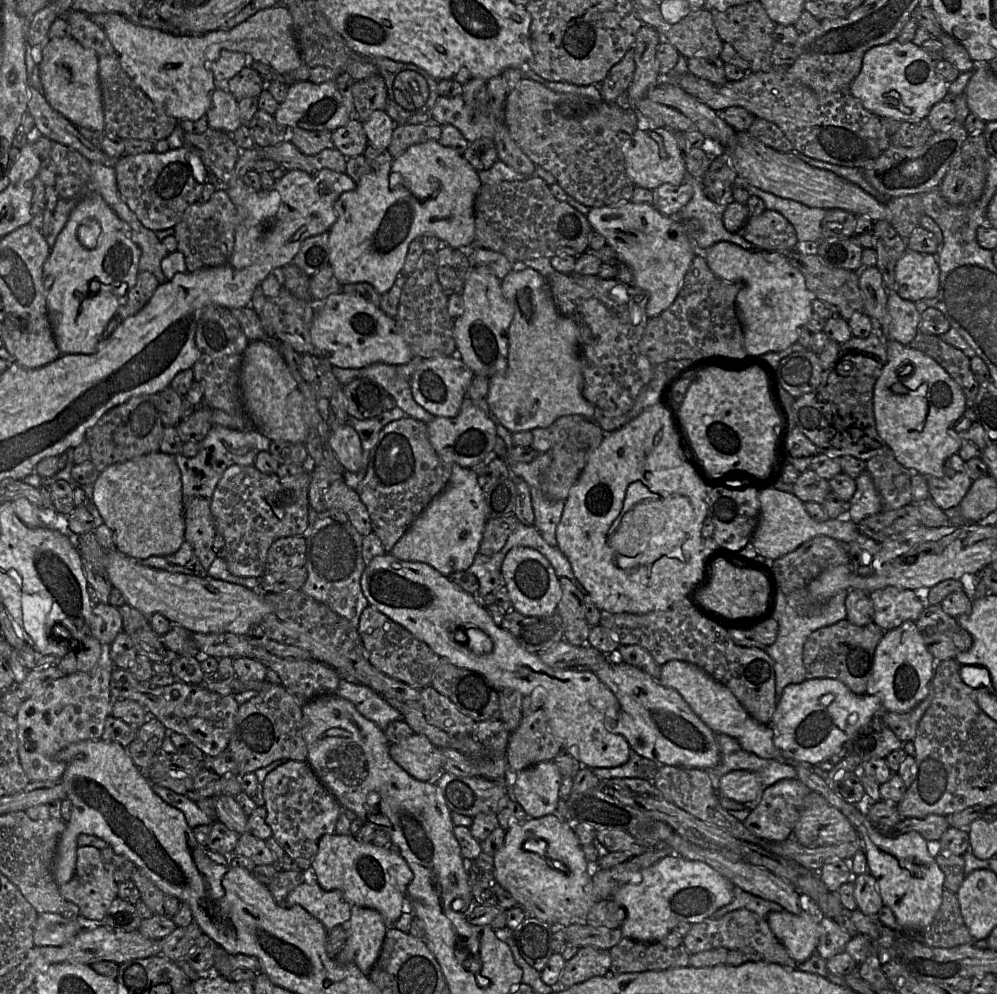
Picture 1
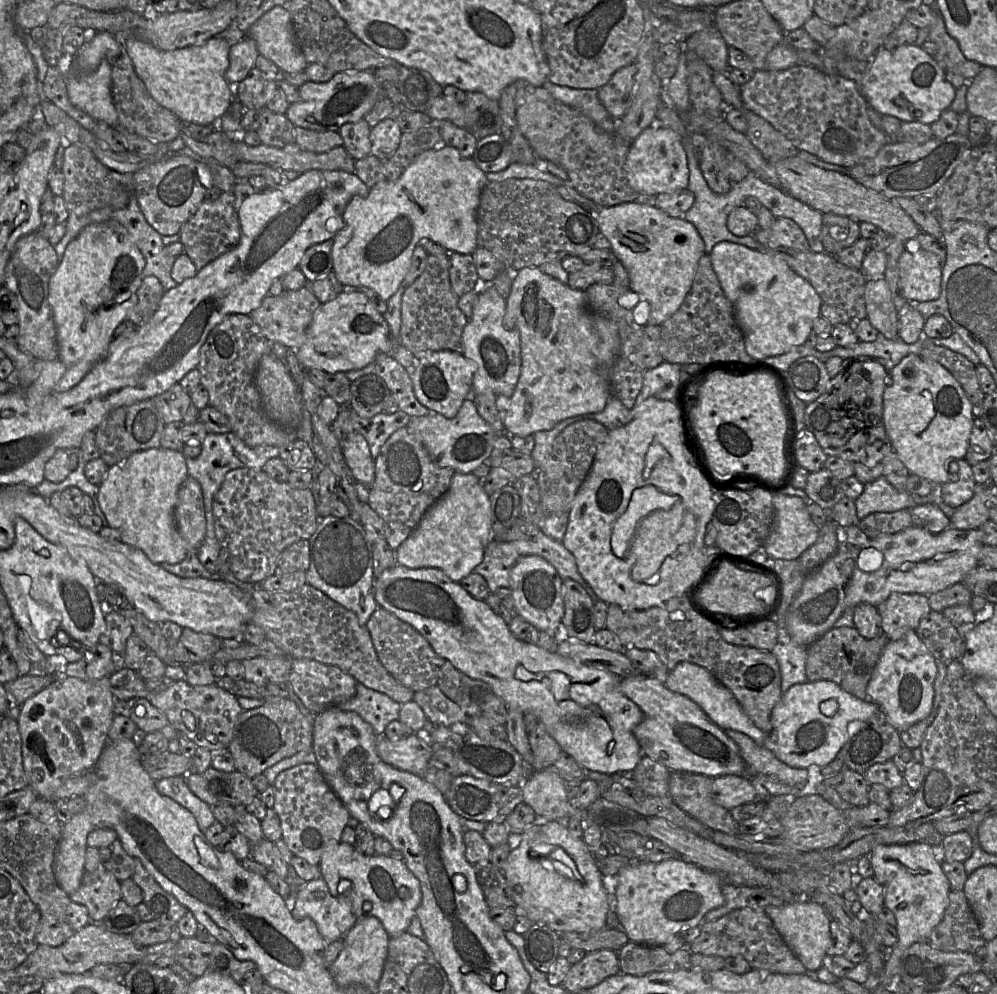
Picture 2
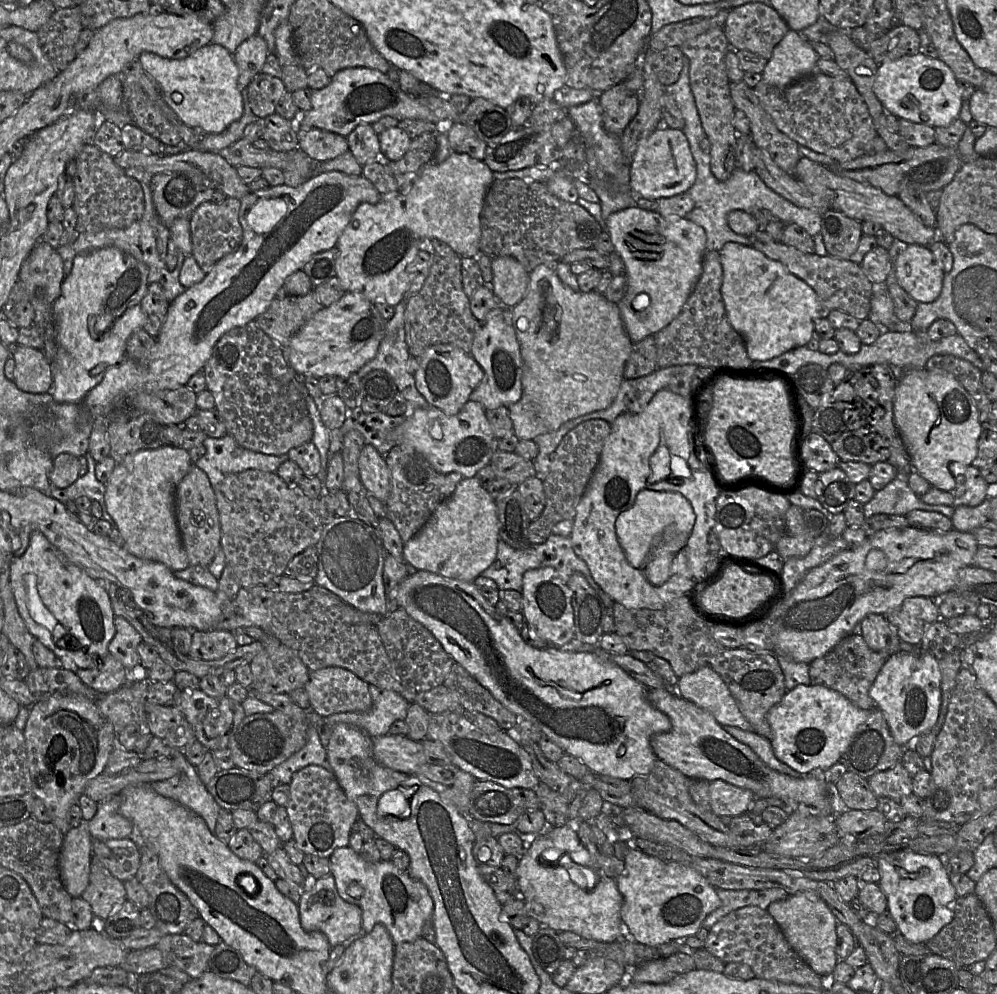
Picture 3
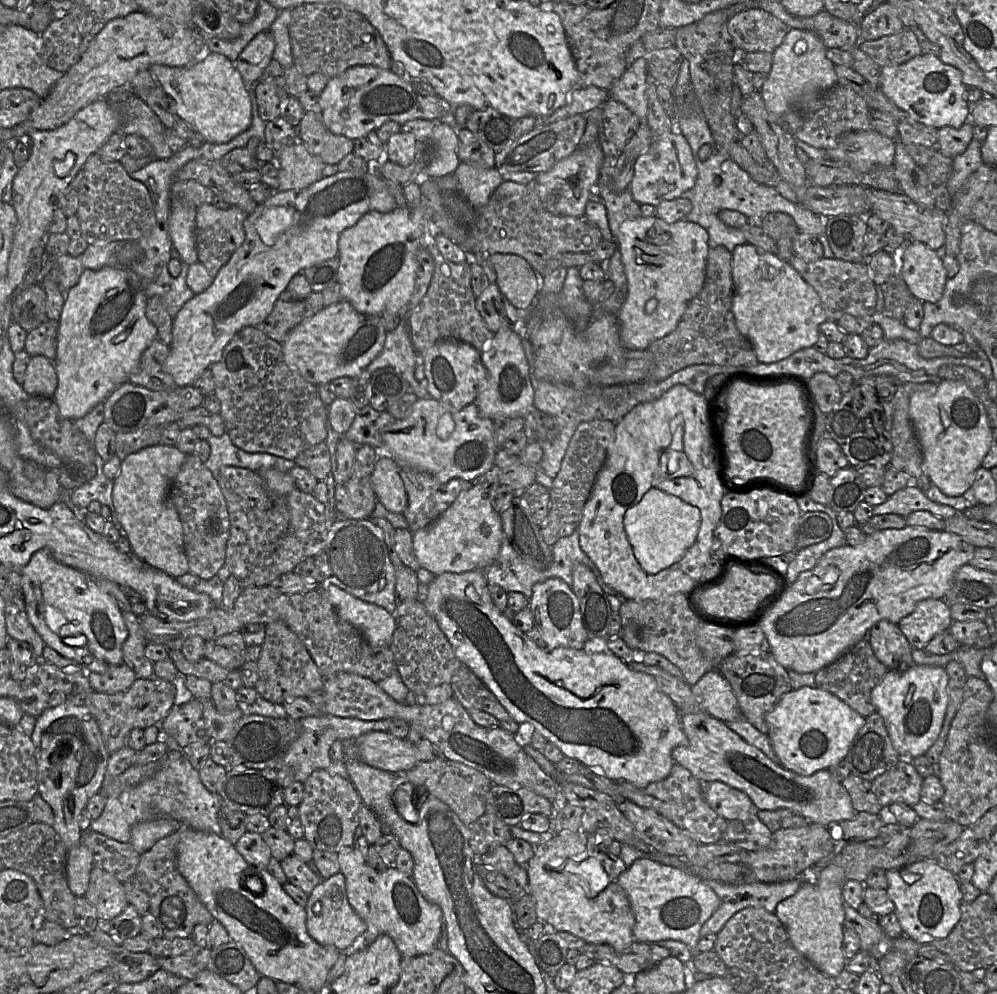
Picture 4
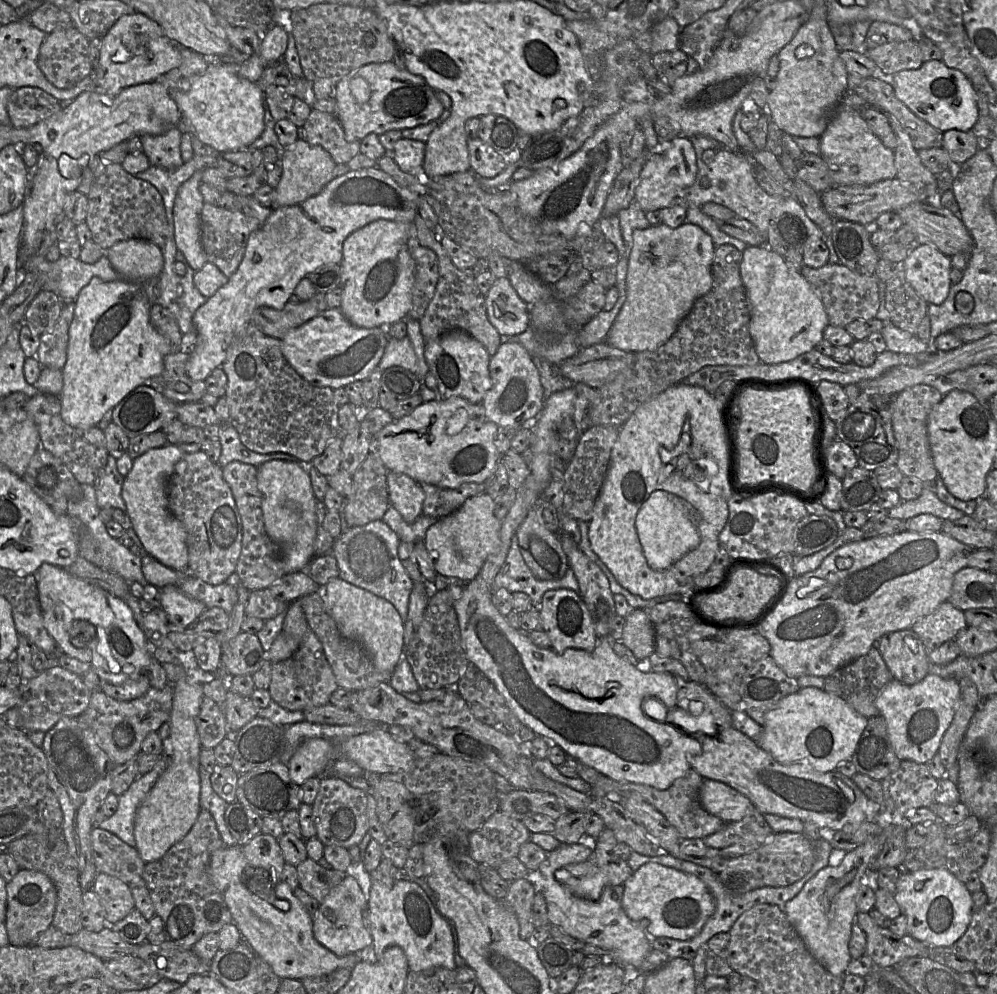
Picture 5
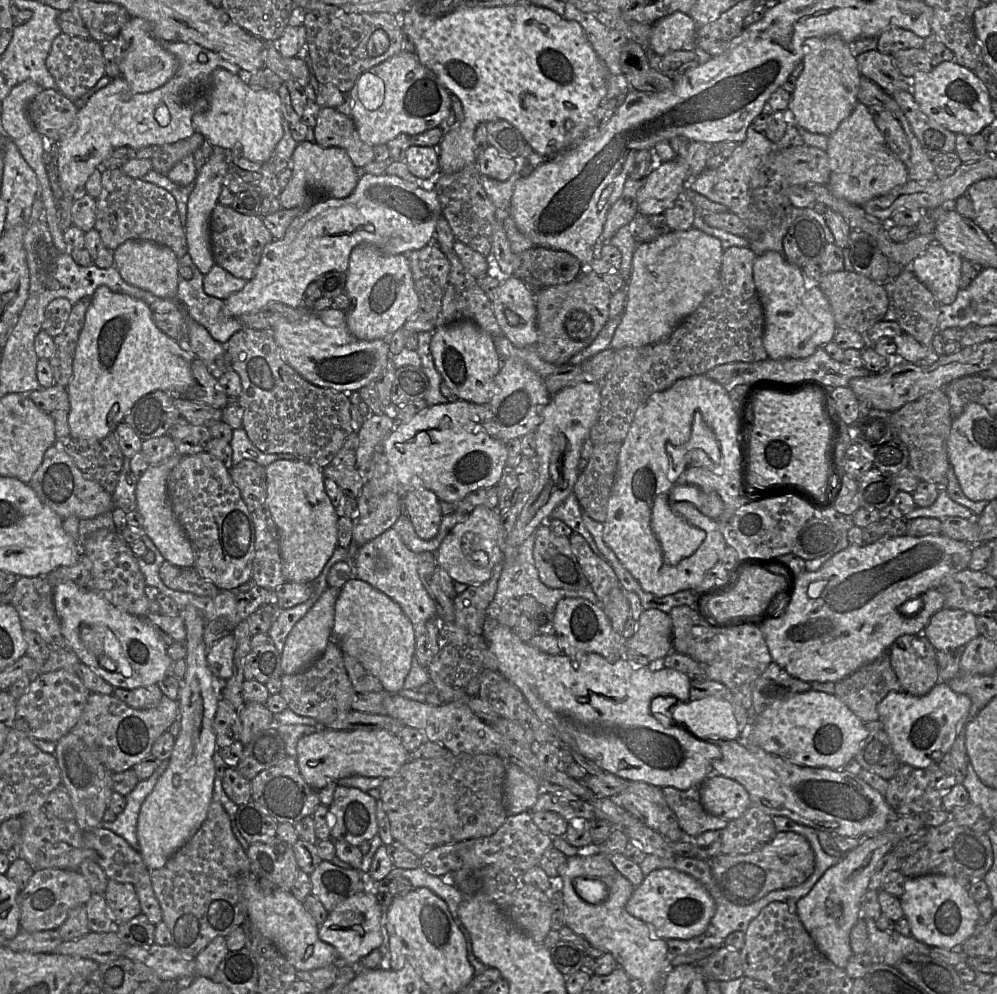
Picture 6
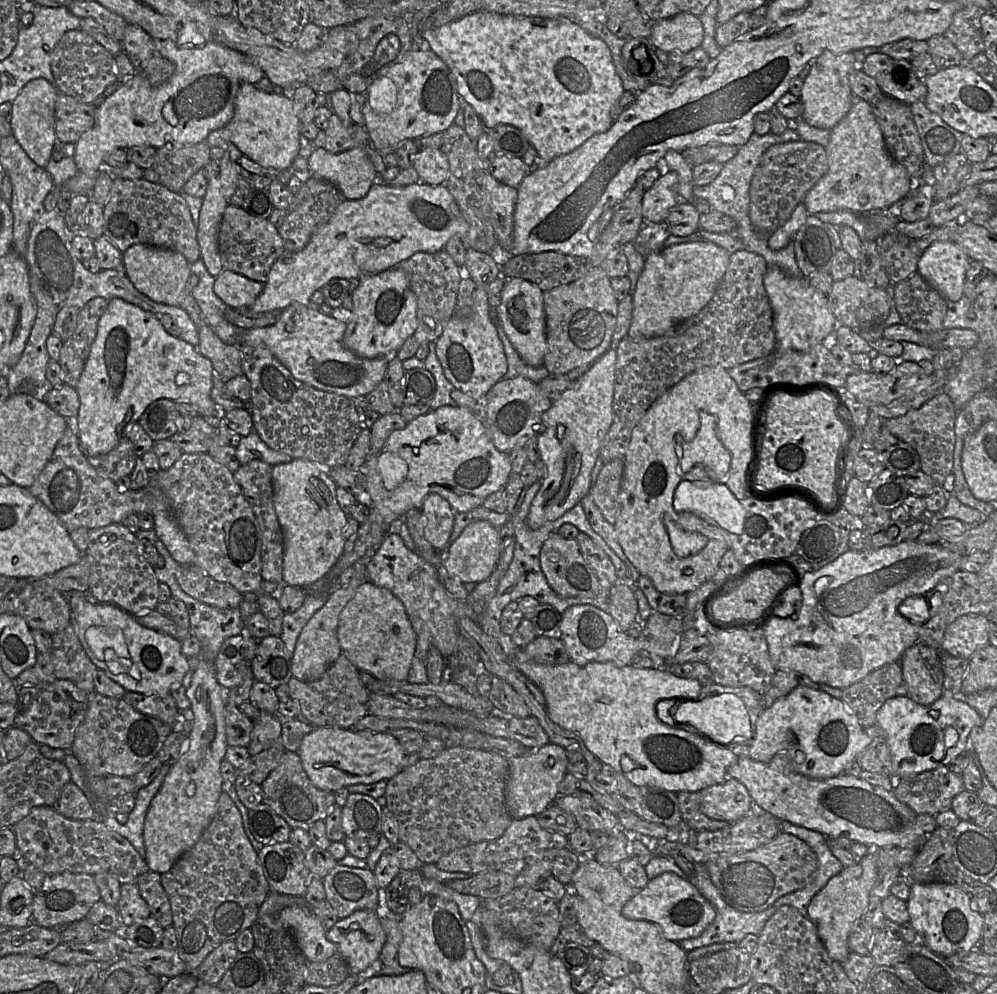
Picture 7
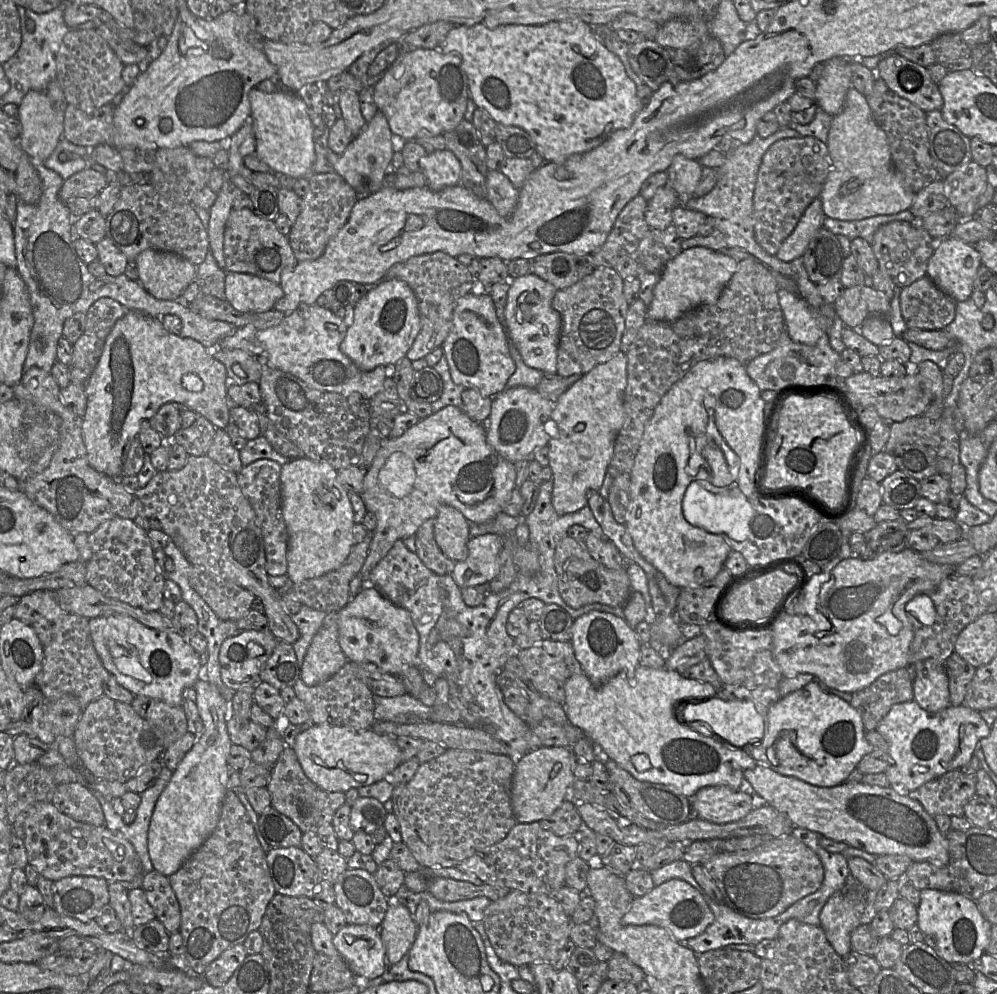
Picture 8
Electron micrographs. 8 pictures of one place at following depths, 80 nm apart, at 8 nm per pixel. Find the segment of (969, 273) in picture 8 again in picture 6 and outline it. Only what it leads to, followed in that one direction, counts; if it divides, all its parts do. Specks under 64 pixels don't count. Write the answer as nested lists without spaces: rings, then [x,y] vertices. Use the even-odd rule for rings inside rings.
[[[934,242],[913,260],[909,268],[940,304],[949,305],[955,301],[960,290],[962,260]]]

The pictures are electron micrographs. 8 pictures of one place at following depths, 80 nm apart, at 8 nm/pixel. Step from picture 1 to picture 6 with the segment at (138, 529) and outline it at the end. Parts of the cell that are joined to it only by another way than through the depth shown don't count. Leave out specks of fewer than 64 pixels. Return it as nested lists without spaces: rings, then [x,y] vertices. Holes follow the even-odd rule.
[[[174,453],[160,464],[150,465],[138,479],[136,485],[136,510],[141,517],[145,534],[153,541],[166,562],[178,567],[192,567],[194,555],[191,544],[176,520],[166,492],[166,481],[182,455]]]

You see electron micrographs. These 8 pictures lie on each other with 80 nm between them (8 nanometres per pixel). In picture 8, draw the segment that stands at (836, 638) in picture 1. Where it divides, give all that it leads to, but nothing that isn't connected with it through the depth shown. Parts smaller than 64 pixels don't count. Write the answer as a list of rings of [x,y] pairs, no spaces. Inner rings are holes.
[[[908,666],[887,672],[869,686],[852,693],[850,705],[860,713],[865,731],[871,731],[894,704],[913,698],[913,671]]]

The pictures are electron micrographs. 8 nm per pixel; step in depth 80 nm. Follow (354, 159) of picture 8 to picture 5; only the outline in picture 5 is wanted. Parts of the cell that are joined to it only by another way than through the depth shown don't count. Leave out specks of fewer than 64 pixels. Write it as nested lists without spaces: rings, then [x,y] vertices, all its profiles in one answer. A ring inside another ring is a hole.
[[[299,138],[283,150],[280,154],[279,163],[282,168],[282,175],[275,189],[274,208],[300,204],[318,194],[335,178],[334,169],[337,166],[325,149],[321,146],[312,145],[303,138]]]

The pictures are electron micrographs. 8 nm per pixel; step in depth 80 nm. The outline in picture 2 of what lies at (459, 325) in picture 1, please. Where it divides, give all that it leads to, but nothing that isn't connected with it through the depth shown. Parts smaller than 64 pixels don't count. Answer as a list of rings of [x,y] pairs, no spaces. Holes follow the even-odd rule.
[[[490,285],[482,289],[473,305],[472,316],[462,332],[463,355],[474,362],[476,373],[473,393],[488,392],[510,396],[516,387],[520,374],[520,338],[517,329],[509,330],[504,325],[506,300]]]

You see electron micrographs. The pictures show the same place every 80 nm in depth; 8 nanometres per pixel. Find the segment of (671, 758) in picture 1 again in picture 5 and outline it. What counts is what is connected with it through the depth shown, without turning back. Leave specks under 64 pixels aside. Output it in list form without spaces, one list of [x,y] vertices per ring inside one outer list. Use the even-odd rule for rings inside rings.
[[[732,726],[721,727],[716,736],[696,739],[701,743],[702,752],[690,758],[691,768],[703,779],[721,781],[742,793],[762,814],[799,819],[803,823],[811,823],[818,828],[829,829],[833,832],[841,830],[846,824],[859,825],[866,821],[877,820],[878,806],[864,795],[851,778],[837,771],[818,772],[807,762],[781,764],[763,750],[756,741]]]

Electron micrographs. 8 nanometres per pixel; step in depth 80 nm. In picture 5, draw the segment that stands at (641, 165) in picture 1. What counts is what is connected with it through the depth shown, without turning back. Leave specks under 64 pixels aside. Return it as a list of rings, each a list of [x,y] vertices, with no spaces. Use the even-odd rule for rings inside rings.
[[[678,136],[669,142],[663,152],[650,152],[647,155],[635,190],[635,202],[644,212],[659,211],[669,206],[695,182],[697,172],[696,153],[691,141],[686,137]]]

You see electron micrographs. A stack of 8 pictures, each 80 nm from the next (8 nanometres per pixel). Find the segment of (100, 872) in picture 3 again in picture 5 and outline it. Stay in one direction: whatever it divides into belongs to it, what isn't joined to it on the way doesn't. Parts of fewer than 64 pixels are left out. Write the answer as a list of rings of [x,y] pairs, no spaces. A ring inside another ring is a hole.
[[[97,873],[91,889],[98,896],[107,924],[113,925],[124,919],[135,903],[128,884],[104,873]]]

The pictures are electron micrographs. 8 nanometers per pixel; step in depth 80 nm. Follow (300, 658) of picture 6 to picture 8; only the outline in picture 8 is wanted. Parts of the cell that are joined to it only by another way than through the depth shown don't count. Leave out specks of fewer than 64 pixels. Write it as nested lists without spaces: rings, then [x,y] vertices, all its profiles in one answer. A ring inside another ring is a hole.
[[[337,612],[328,613],[313,637],[301,665],[301,680],[318,685],[336,674],[348,659],[338,643]]]

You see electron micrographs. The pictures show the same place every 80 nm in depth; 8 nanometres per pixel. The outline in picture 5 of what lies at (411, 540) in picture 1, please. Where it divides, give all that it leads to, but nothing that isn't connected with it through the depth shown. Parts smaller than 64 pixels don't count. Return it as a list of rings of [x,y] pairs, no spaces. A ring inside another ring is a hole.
[[[486,492],[469,498],[458,510],[431,525],[425,533],[423,543],[434,562],[436,573],[457,579],[458,582],[462,583],[473,580],[480,572],[488,556],[497,549],[501,526],[502,521],[495,515],[494,502]]]

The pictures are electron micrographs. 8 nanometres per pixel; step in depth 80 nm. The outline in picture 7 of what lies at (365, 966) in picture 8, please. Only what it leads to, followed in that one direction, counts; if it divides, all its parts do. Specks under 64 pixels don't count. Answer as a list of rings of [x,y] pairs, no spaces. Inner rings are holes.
[[[357,910],[339,919],[327,931],[326,937],[335,944],[338,955],[359,975],[374,964],[380,956],[386,935],[380,919],[373,910]]]

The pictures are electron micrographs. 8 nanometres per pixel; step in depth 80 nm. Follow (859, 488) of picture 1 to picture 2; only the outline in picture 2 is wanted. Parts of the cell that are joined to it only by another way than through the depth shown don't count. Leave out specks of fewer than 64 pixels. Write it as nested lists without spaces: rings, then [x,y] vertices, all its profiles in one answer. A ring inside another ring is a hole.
[[[884,477],[864,484],[862,494],[855,500],[859,520],[876,512],[895,512],[916,507],[908,491],[895,489]]]

